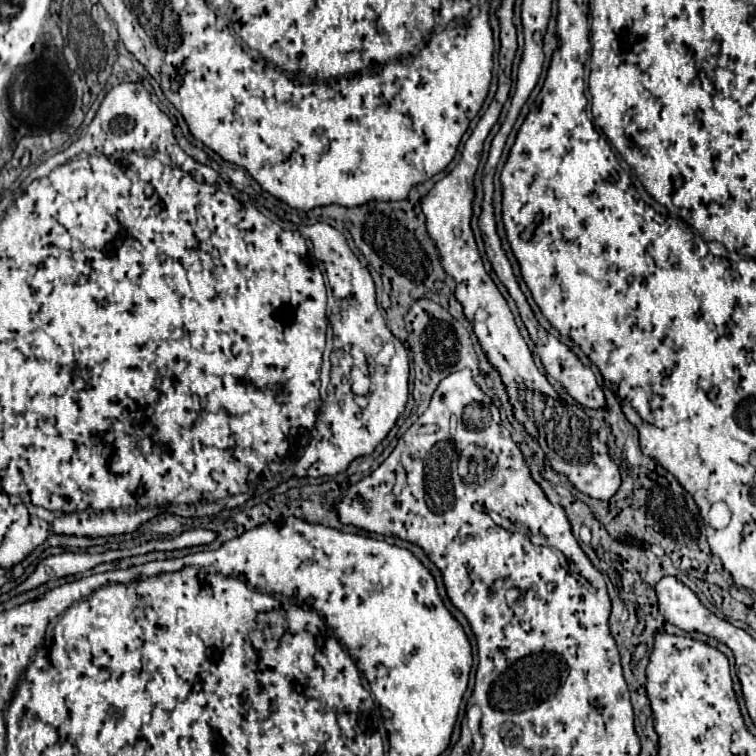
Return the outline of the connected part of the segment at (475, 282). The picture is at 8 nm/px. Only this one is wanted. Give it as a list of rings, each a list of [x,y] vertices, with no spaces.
[[[475,163],[457,165],[441,181],[437,181],[425,197],[421,197],[421,209],[427,219],[429,237],[437,243],[437,249],[441,251],[441,265],[445,267],[445,273],[455,279],[455,297],[463,305],[463,315],[473,325],[473,331],[487,355],[487,361],[501,375],[515,419],[523,423],[527,433],[541,445],[553,471],[567,475],[567,479],[581,493],[593,499],[611,499],[621,485],[617,465],[607,453],[595,453],[595,449],[591,447],[591,419],[587,417],[587,413],[583,409],[567,409],[565,403],[559,403],[561,399],[557,391],[535,367],[533,355],[515,325],[507,301],[503,299],[503,295],[483,267],[479,249],[469,227],[473,175]]]

